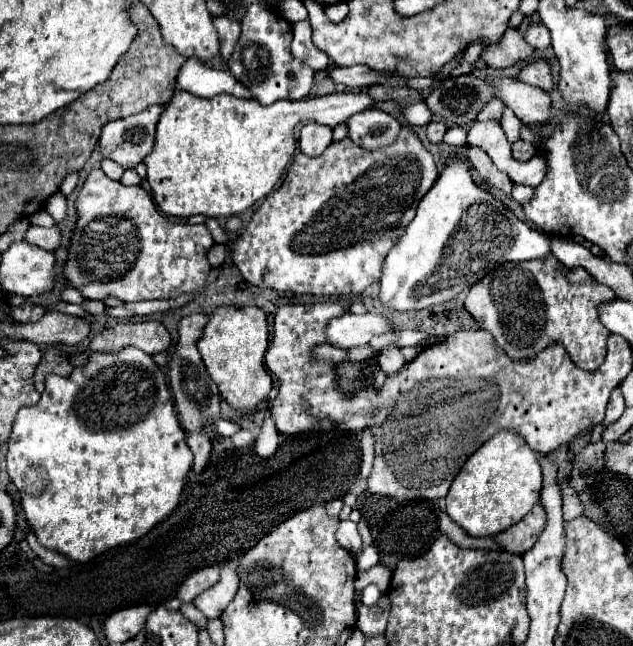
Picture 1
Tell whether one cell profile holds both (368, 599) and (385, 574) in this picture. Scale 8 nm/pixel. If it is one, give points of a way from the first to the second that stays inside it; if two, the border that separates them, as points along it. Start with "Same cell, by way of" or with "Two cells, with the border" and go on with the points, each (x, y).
Two cells, with the border (361, 592), (368, 585), (372, 584), (376, 585), (378, 589), (381, 589), (383, 594)

